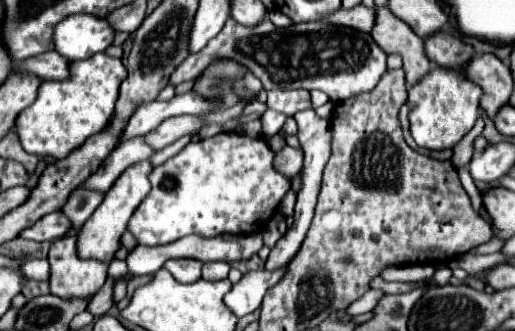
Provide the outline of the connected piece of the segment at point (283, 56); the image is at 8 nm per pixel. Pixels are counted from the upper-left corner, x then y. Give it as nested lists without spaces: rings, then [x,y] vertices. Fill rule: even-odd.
[[[229,18],[223,30],[201,52],[189,54],[177,66],[169,78],[169,84],[177,86],[181,82],[195,80],[213,58],[233,58],[245,64],[263,82],[265,90],[321,90],[333,102],[341,102],[361,92],[373,90],[387,70],[387,54],[377,46],[371,34],[361,30],[327,22],[305,22],[291,24],[289,32],[251,32],[249,26],[241,26],[237,20]],[[277,42],[279,48],[275,48]]]

